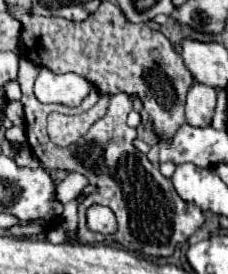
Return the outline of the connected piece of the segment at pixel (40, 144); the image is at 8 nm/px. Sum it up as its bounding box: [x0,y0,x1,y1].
[19,60,205,256]

